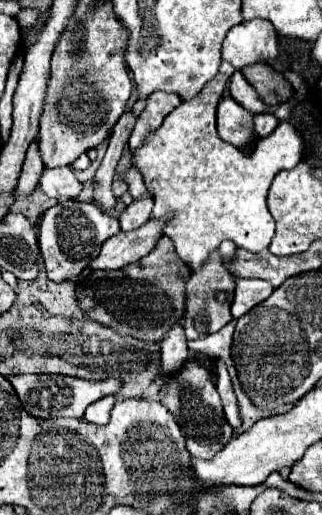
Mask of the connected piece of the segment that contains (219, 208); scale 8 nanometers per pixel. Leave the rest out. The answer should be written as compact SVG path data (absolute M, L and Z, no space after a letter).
M221 62L221 68L213 80L205 84L205 88L191 100L183 102L179 108L175 108L165 122L145 138L143 146L137 148L131 154L131 164L141 172L145 186L153 192L155 196L155 218L167 218L163 232L169 236L175 244L175 250L179 258L191 268L199 270L207 256L223 242L223 240L233 240L239 248L245 248L249 252L259 252L265 250L275 234L275 220L267 210L267 190L279 170L293 168L299 164L301 154L303 154L303 142L297 134L297 130L289 122L281 122L273 134L259 138L255 146L251 148L249 154L243 150L223 142L217 134L215 128L215 110L217 102L225 90L227 78L235 68L229 62Z

